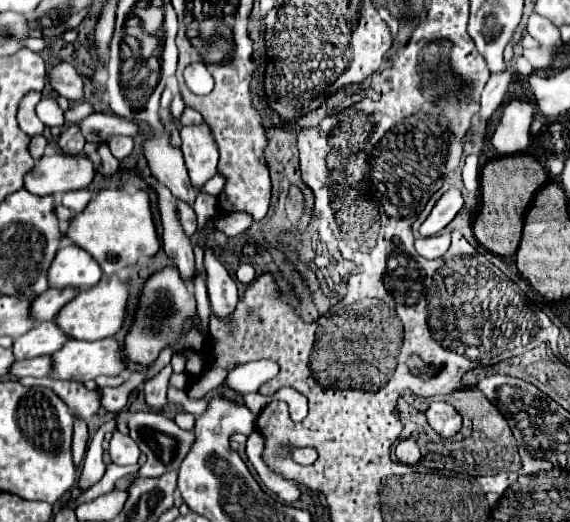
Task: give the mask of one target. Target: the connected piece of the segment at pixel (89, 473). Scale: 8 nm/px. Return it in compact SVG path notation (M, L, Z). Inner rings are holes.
M98 429L96 435L92 437L90 445L88 445L88 453L86 453L86 459L84 459L84 467L82 467L82 475L78 479L78 485L82 489L88 489L92 487L94 483L100 481L100 477L104 475L104 459L102 459L102 437L104 437L104 431Z

